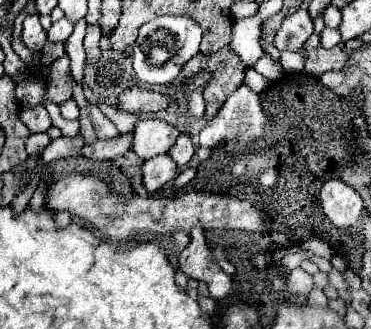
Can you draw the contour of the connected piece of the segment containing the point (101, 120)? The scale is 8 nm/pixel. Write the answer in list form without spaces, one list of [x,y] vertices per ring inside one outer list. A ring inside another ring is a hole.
[[[89,105],[89,117],[91,117],[91,125],[93,125],[99,139],[111,139],[111,137],[119,135],[115,125],[95,105]]]

